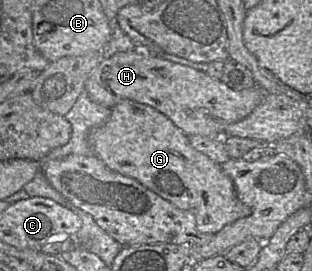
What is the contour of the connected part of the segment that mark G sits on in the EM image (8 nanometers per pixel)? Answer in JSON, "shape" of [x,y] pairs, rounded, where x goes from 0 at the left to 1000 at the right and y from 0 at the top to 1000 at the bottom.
{"shape":[[[410,365],[385,373],[356,399],[346,443],[292,483],[285,528],[298,568],[349,624],[439,664],[558,760],[615,782],[628,804],[628,841],[644,860],[689,867],[724,830],[808,786],[804,764],[763,734],[747,668],[715,635],[708,609],[622,550],[606,502],[484,391]]]}

